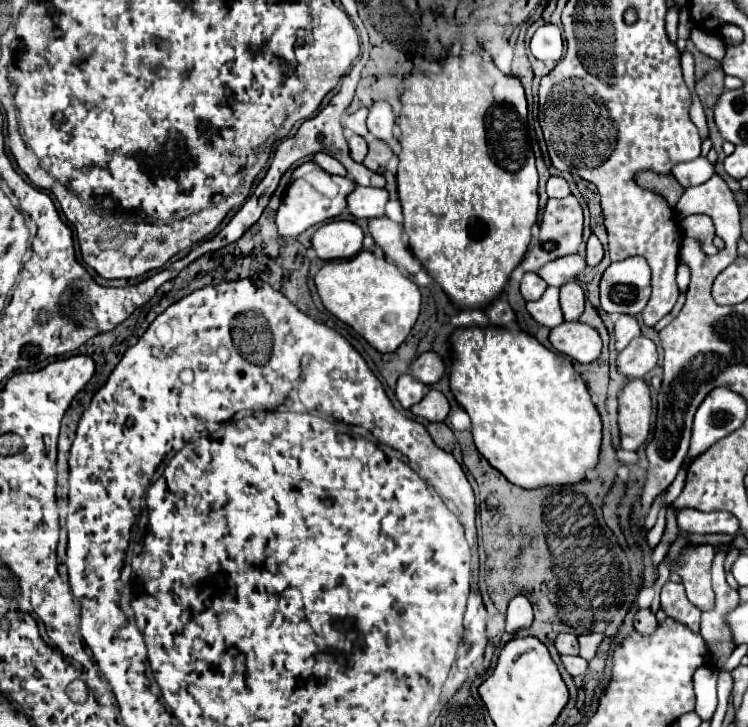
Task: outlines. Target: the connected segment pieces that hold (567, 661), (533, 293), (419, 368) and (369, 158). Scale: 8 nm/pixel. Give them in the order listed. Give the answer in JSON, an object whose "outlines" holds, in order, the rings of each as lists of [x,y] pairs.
{"outlines":[[[[561,656],[561,662],[565,666],[565,670],[571,674],[571,676],[581,676],[587,672],[587,662],[581,660],[579,656]]],[[[527,272],[523,274],[523,280],[521,280],[521,294],[525,300],[537,300],[543,292],[545,292],[547,284],[545,280],[541,280],[535,272]]],[[[425,352],[417,356],[409,366],[409,374],[415,380],[421,380],[423,384],[435,384],[443,376],[443,372],[445,372],[445,364],[435,352]]],[[[371,140],[369,142],[369,154],[365,156],[363,164],[373,172],[383,174],[387,170],[391,156],[393,156],[393,150],[383,140]]]]}

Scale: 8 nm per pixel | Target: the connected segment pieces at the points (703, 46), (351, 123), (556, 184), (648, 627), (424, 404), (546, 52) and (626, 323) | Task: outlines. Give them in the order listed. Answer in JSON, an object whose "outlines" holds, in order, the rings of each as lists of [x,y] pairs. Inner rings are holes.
{"outlines":[[[[693,28],[691,40],[693,40],[693,44],[695,44],[703,54],[711,56],[713,60],[721,60],[721,56],[725,54],[725,46],[723,46],[721,38],[709,36],[709,32],[701,32],[699,28]],[[693,36],[695,36],[695,38],[693,38]]],[[[361,108],[361,110],[357,110],[355,114],[347,114],[347,116],[343,118],[343,126],[349,128],[349,130],[353,130],[355,134],[363,136],[365,140],[371,140],[373,136],[369,134],[367,124],[365,124],[365,120],[367,120],[367,112],[369,112],[367,108]]],[[[559,176],[549,178],[549,182],[547,182],[547,196],[549,198],[565,198],[569,194],[571,194],[569,184],[563,178],[559,178]]],[[[649,608],[637,610],[633,622],[635,622],[635,630],[641,632],[641,634],[651,634],[657,628],[657,618],[655,618],[655,614]]],[[[429,390],[429,394],[411,408],[411,412],[429,422],[443,422],[449,414],[449,402],[439,390]]],[[[543,24],[531,38],[531,52],[541,62],[557,62],[563,54],[561,28],[555,24]]],[[[619,316],[615,322],[615,348],[617,348],[617,352],[621,352],[639,334],[641,334],[639,322],[633,316]]]]}

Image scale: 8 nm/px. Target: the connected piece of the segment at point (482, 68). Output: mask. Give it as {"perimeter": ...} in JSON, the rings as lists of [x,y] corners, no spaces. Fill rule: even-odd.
{"perimeter":[[[461,50],[459,54],[447,52],[445,62],[441,66],[439,74],[431,72],[411,72],[405,80],[405,88],[401,92],[401,114],[397,118],[399,126],[399,168],[397,168],[397,190],[399,190],[399,200],[403,206],[403,228],[409,238],[409,246],[415,254],[415,258],[423,264],[423,268],[433,276],[433,280],[445,290],[445,294],[451,298],[451,302],[459,306],[469,306],[469,308],[483,308],[489,300],[495,300],[511,272],[519,266],[523,260],[529,240],[531,240],[531,226],[537,222],[537,212],[539,212],[539,196],[537,196],[537,168],[535,168],[535,156],[527,140],[527,100],[525,100],[525,90],[521,82],[515,76],[503,74],[491,58],[483,54],[483,50]]]}

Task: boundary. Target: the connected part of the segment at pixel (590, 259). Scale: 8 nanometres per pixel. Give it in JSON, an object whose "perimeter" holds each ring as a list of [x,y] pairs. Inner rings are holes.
{"perimeter":[[[591,234],[587,240],[587,256],[585,256],[587,266],[597,266],[601,262],[601,258],[603,258],[603,246],[597,240],[597,236]]]}

